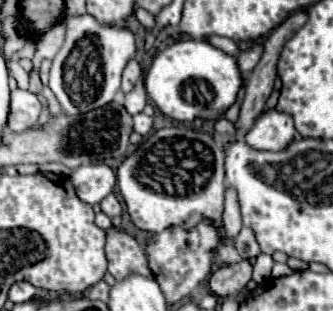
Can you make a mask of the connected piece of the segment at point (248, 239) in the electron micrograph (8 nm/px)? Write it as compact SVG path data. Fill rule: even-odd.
M241 228L241 232L239 232L239 236L235 238L235 248L237 248L237 252L241 254L241 258L257 258L259 254L261 254L261 250L259 250L259 244L257 244L257 240L255 240L255 236L253 236L253 230L251 228Z

